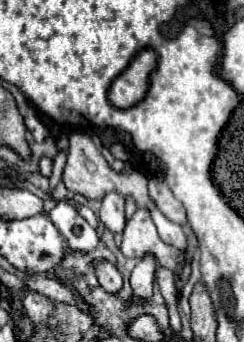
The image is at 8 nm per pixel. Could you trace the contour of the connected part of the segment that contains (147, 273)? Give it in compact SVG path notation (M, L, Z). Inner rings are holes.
M146 254L136 264L136 268L132 270L132 276L130 276L130 284L132 284L134 296L138 296L142 300L150 300L152 298L154 274L156 274L156 258L152 258L152 254Z

